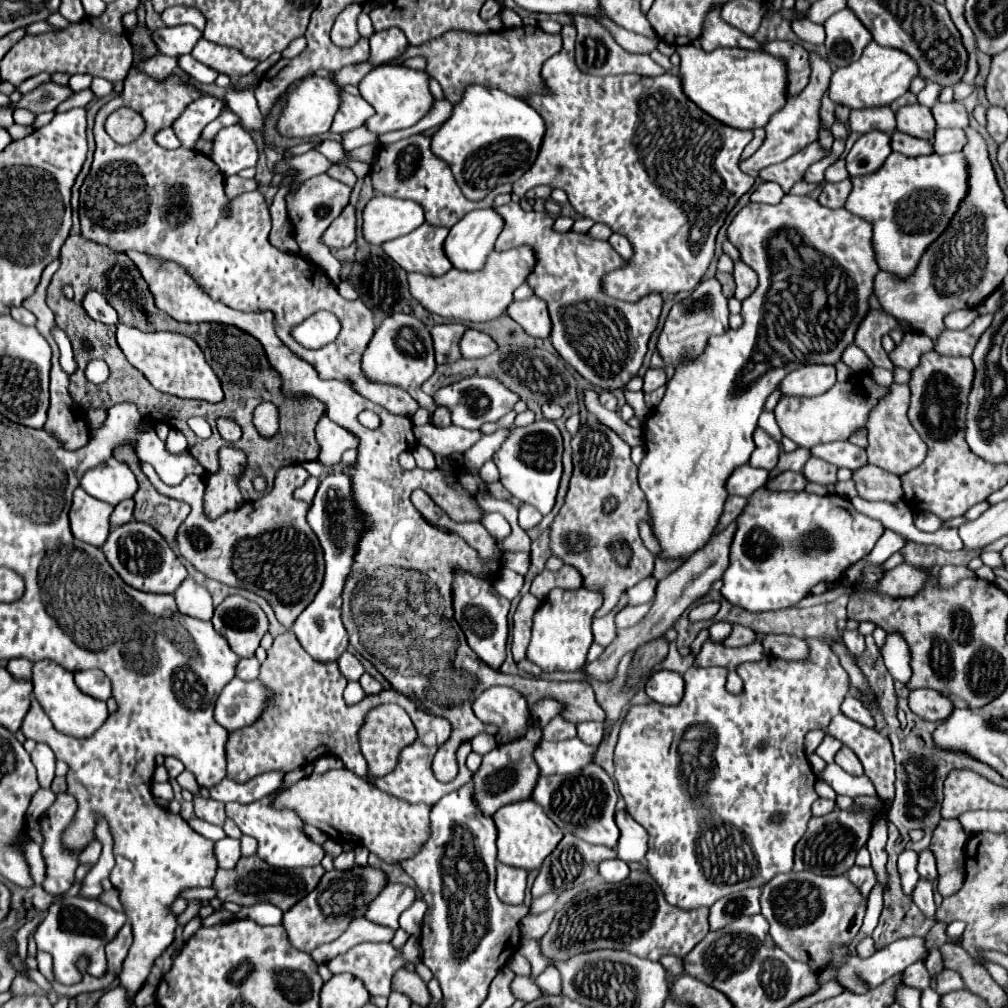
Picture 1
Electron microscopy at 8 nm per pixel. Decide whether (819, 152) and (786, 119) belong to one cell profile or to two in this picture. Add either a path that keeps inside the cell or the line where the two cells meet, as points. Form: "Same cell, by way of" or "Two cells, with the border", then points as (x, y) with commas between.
Two cells, with the border (759, 177), (759, 172), (764, 167), (781, 163), (794, 155), (794, 153), (807, 147), (810, 143), (818, 140)

